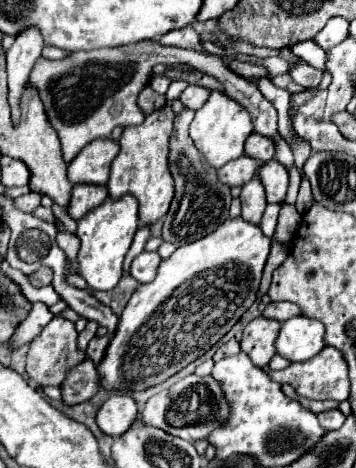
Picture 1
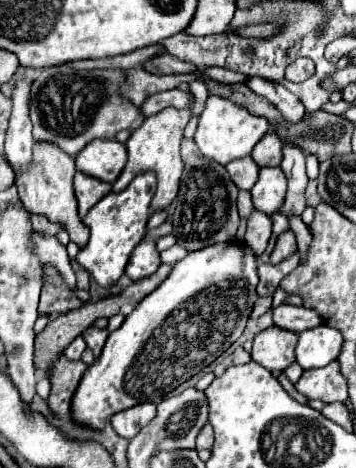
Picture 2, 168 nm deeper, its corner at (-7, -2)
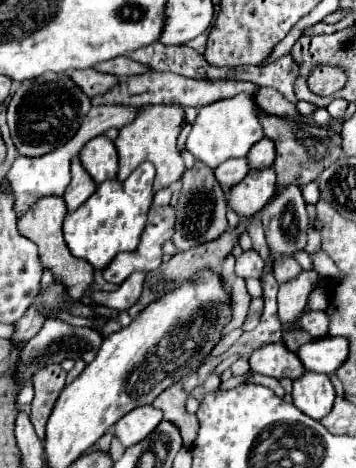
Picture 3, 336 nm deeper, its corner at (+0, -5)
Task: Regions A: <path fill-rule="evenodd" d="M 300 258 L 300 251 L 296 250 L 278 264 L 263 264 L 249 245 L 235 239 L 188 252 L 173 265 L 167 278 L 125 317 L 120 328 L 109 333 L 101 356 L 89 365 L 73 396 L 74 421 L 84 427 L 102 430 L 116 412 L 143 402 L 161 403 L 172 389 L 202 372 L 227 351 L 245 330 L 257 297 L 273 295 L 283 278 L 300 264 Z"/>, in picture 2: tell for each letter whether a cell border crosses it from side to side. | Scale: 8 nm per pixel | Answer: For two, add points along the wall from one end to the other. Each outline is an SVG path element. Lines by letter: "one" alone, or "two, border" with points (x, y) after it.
A: two, border (258, 261), (258, 283), (255, 288), (258, 296)

